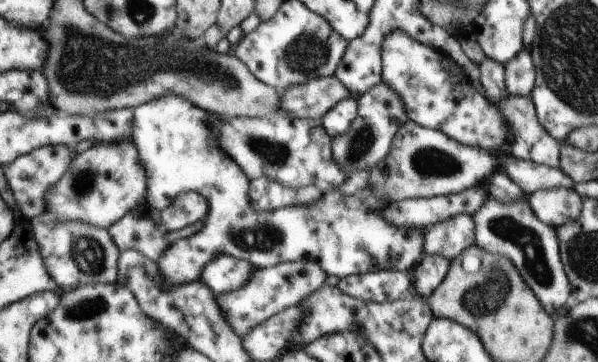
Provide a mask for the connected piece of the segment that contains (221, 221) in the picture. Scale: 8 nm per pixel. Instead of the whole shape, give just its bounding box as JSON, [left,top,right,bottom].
[131,95,425,289]

